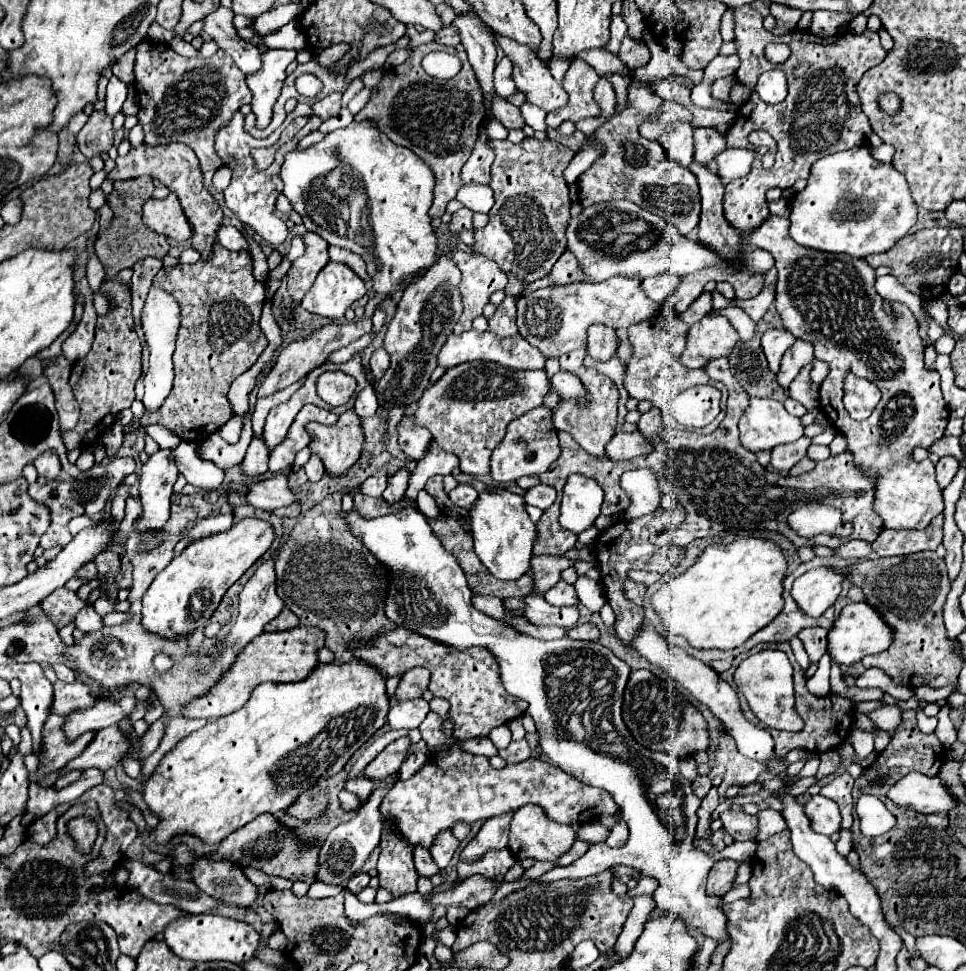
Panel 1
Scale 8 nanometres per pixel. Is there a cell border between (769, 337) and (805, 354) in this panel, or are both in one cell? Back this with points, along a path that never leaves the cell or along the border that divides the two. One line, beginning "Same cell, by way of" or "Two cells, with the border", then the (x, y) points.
Two cells, with the border (777, 374), (779, 373), (784, 353), (796, 342), (797, 338)

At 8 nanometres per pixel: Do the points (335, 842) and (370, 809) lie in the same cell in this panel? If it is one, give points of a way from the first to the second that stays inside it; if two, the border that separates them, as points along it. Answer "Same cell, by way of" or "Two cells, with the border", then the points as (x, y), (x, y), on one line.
Same cell, by way of (352, 827)

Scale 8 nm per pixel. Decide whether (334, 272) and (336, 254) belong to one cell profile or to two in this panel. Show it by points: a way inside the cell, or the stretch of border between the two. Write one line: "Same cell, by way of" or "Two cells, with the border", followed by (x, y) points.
Two cells, with the border (331, 260), (350, 267), (369, 287)

